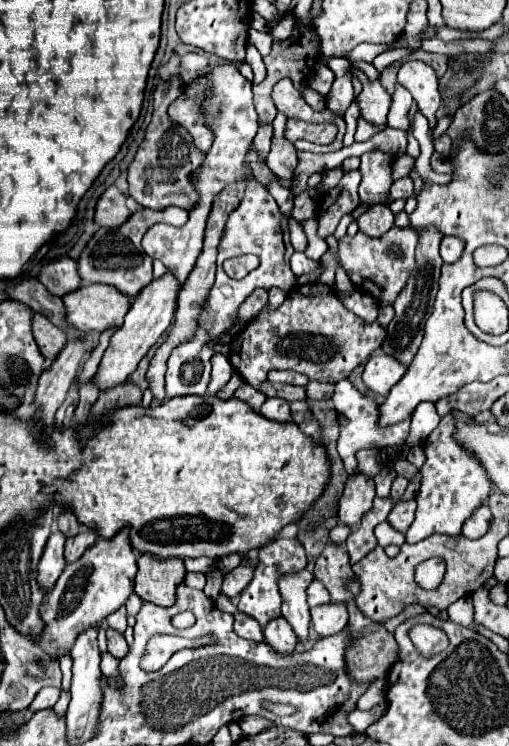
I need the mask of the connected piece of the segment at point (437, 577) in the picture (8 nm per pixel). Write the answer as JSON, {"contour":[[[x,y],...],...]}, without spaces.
{"contour":[[[431,557],[423,563],[419,563],[415,570],[415,581],[417,585],[421,585],[423,589],[431,591],[437,589],[443,581],[446,572],[446,563],[441,557]]]}

